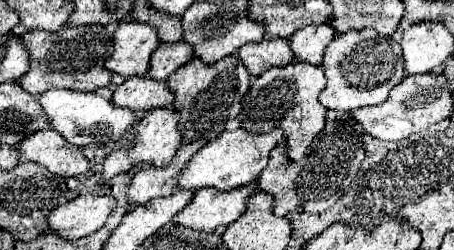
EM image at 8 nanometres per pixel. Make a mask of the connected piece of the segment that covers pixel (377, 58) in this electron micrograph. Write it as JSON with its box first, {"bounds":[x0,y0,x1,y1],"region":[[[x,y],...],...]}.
{"bounds":[320,29,406,111],"region":[[[374,29],[348,31],[338,35],[324,53],[324,73],[328,79],[326,89],[320,95],[320,103],[326,109],[352,111],[366,105],[380,105],[388,99],[390,91],[406,79],[402,63],[402,47],[392,37],[380,35]]]}

